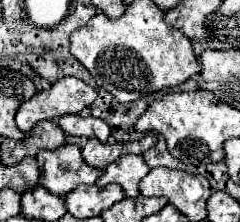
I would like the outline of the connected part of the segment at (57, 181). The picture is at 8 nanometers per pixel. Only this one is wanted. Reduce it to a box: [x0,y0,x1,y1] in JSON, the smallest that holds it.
[36,145,102,195]

